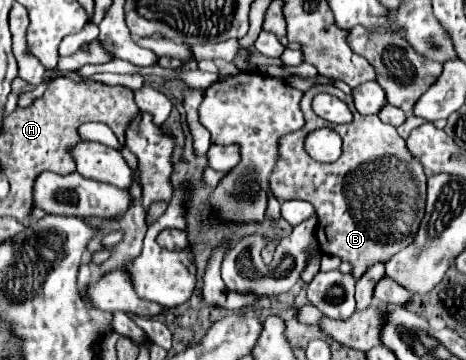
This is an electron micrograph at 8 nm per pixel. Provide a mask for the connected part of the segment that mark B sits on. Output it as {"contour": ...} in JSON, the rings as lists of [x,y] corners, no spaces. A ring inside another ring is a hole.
{"contour":[[[315,86],[305,92],[301,110],[305,114],[305,128],[281,140],[281,160],[277,162],[277,168],[273,170],[269,181],[271,194],[279,202],[291,198],[309,200],[315,206],[319,218],[319,248],[329,256],[351,262],[351,274],[361,278],[369,266],[387,262],[393,254],[407,248],[413,242],[419,230],[419,222],[425,214],[423,166],[409,152],[405,140],[395,130],[405,122],[405,112],[385,104],[379,116],[361,116],[355,110],[353,98],[335,86]],[[317,90],[333,94],[349,104],[353,122],[327,124],[323,118],[319,118],[311,110],[311,100],[317,96]],[[321,126],[333,128],[343,140],[343,154],[333,164],[319,164],[303,148],[305,134]]]}

